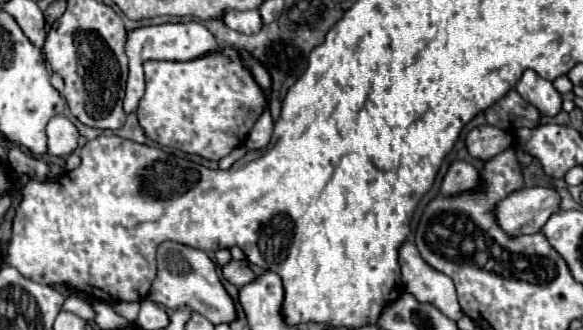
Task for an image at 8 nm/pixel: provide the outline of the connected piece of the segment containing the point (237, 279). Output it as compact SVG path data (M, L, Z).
M231 260L227 266L223 266L223 276L225 276L231 284L235 284L237 288L241 288L241 286L245 286L245 284L251 284L251 282L257 278L257 274L249 268L249 264L247 264L245 260L241 260L241 262Z

